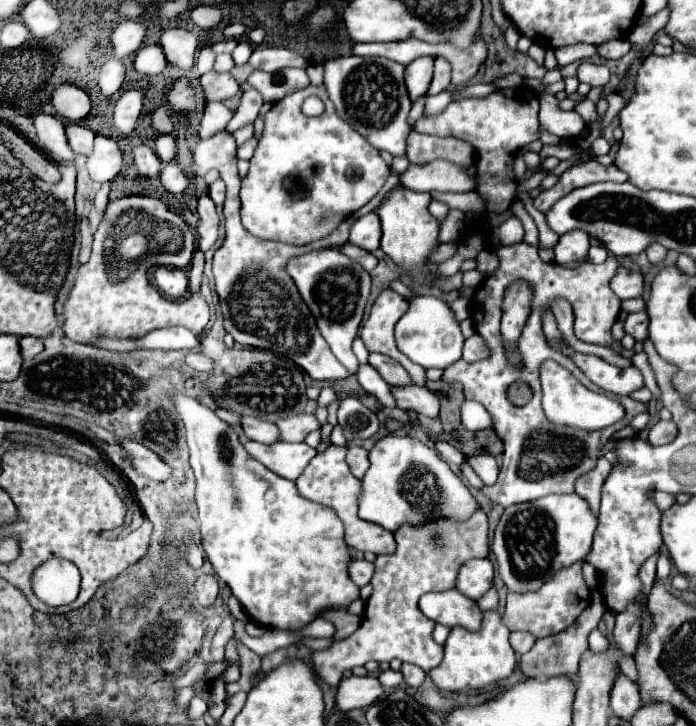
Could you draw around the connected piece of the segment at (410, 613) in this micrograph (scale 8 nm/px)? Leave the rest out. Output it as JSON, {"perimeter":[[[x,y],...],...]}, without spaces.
{"perimeter":[[[479,509],[467,523],[431,521],[423,527],[401,527],[395,533],[397,551],[375,559],[375,575],[371,579],[373,593],[367,599],[361,627],[347,639],[335,641],[325,651],[313,653],[313,669],[327,685],[339,685],[343,671],[367,661],[391,661],[393,657],[413,663],[429,673],[443,659],[443,647],[433,641],[435,623],[419,611],[419,597],[431,591],[447,591],[455,587],[459,567],[475,557],[489,555],[489,523]]]}

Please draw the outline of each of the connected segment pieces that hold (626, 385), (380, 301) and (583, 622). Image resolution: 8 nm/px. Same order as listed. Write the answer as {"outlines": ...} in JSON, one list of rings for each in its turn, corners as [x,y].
{"outlines":[[[[575,353],[571,359],[595,385],[599,385],[604,391],[624,396],[630,394],[631,390],[645,387],[641,371],[633,365],[619,369],[615,365],[609,365],[601,357],[583,355],[583,353]]],[[[385,289],[373,303],[369,319],[361,327],[361,339],[365,341],[365,347],[369,351],[377,351],[399,361],[407,369],[415,385],[425,385],[425,369],[407,359],[395,345],[395,323],[403,317],[407,307],[409,303],[401,295]]],[[[601,595],[593,597],[593,603],[583,611],[583,615],[579,615],[579,619],[565,631],[539,639],[533,649],[525,655],[519,657],[519,669],[525,677],[557,677],[557,675],[565,675],[565,673],[577,673],[579,671],[579,659],[581,653],[587,649],[587,635],[591,633],[591,629],[595,629],[603,617],[603,613],[607,611]]]]}

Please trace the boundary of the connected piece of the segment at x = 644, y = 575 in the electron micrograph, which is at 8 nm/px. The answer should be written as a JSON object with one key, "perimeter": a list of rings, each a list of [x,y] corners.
{"perimeter":[[[655,553],[651,559],[647,559],[647,561],[643,563],[641,571],[639,571],[639,579],[641,579],[641,583],[643,583],[643,591],[645,591],[645,593],[649,593],[651,585],[655,583],[655,565],[657,565],[657,557],[659,557],[659,553]]]}

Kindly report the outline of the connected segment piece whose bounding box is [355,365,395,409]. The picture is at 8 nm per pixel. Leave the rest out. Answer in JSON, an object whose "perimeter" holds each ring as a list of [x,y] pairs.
{"perimeter":[[[359,365],[355,377],[357,377],[359,385],[361,385],[367,393],[371,393],[371,395],[375,395],[375,397],[379,399],[379,403],[381,403],[383,407],[389,407],[389,409],[395,407],[395,399],[393,399],[391,391],[389,391],[389,385],[381,379],[381,375],[379,375],[371,365]]]}

